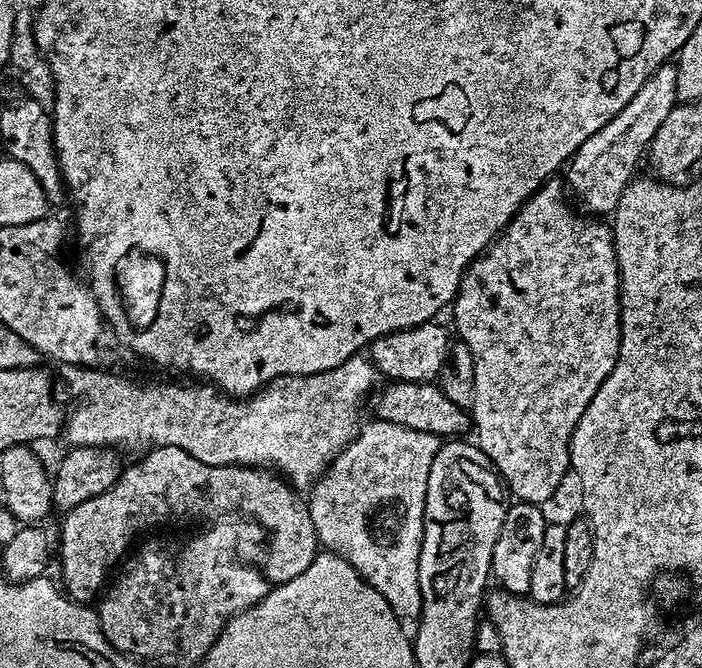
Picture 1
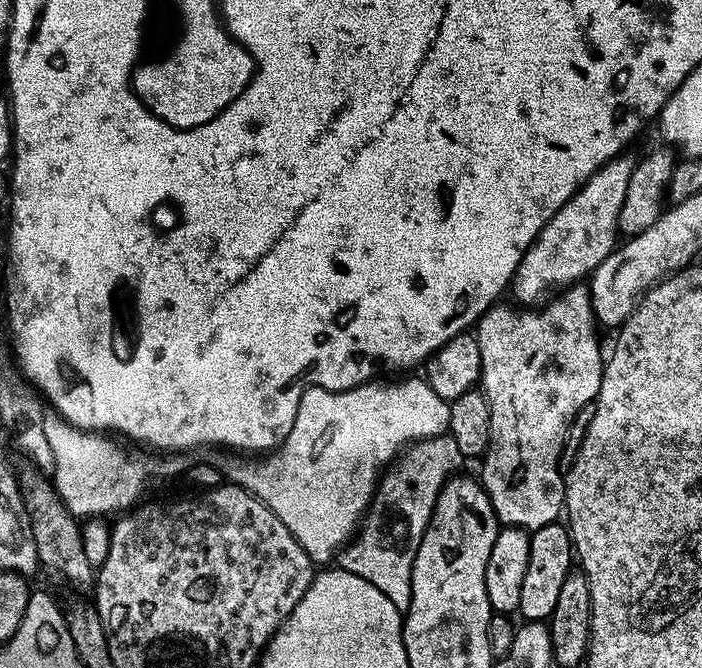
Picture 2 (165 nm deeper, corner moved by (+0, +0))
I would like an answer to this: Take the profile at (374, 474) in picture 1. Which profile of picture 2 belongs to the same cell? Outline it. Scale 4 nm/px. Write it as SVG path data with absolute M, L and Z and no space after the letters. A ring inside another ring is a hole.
M450 434L443 436L431 436L429 440L418 440L415 444L404 449L403 452L399 453L398 459L379 477L379 481L375 487L375 492L372 495L372 500L368 504L368 509L364 512L362 519L359 521L358 531L355 533L354 539L351 542L344 544L342 551L339 553L338 562L339 567L344 572L350 575L357 575L358 578L365 579L366 582L370 582L371 585L376 586L382 594L390 598L394 602L394 606L401 613L408 611L410 602L412 601L412 567L414 566L414 558L418 554L418 546L422 542L422 538L426 534L428 529L428 523L432 517L432 511L436 505L436 499L444 483L448 481L451 476L457 475L458 469L456 468L462 463L462 457L458 450L458 442L454 442L454 438Z

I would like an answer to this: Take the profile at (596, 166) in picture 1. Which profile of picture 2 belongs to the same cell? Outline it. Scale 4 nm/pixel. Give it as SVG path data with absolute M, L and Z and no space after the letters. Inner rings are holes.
M621 154L602 165L536 235L536 241L524 252L519 266L514 269L510 292L516 295L517 305L539 305L547 301L550 294L581 283L591 277L593 270L617 247L618 210L626 198L630 174L638 163L637 157L628 155Z

